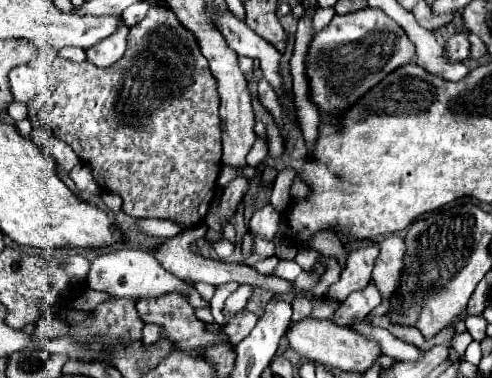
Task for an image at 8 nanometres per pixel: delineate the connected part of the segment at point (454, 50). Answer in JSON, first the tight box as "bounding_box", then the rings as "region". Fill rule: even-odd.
{"bounding_box":[444,33,470,63],"region":[[[456,33],[444,43],[444,57],[452,63],[460,63],[470,55],[468,47],[470,47],[468,35],[466,33]]]}

